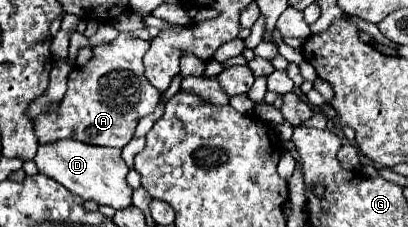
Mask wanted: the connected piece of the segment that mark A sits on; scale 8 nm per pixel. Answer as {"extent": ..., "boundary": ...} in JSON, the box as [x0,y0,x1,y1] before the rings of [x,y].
{"extent":[35,32,161,148],"boundary":[[[121,32],[113,42],[93,48],[93,58],[69,74],[61,112],[47,112],[35,118],[35,132],[41,144],[57,140],[79,140],[93,146],[123,148],[135,132],[137,122],[151,114],[161,94],[143,76],[143,54],[149,42],[135,38],[131,32]]]}

